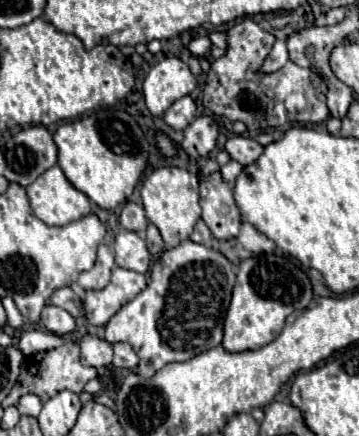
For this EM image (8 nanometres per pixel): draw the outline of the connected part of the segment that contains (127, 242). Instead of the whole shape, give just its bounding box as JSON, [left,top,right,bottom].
[114,230,150,274]

